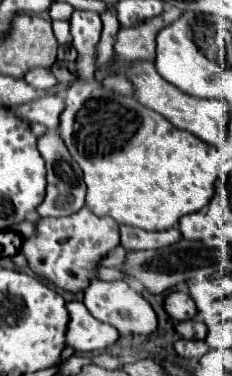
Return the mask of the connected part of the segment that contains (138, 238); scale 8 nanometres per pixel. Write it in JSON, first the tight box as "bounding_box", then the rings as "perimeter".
{"bounding_box":[121,225,181,251],"perimeter":[[[129,225],[121,227],[121,245],[129,251],[147,251],[147,249],[161,249],[181,241],[181,233],[177,227],[165,231],[143,231],[133,229]]]}

